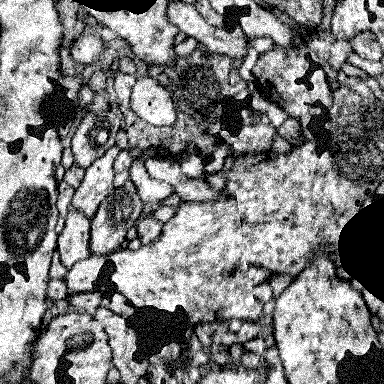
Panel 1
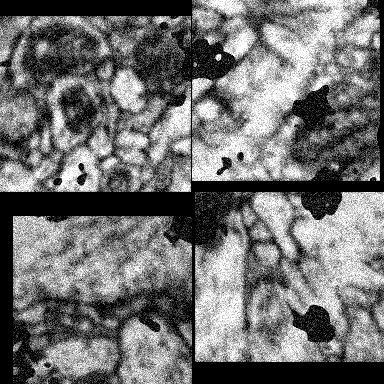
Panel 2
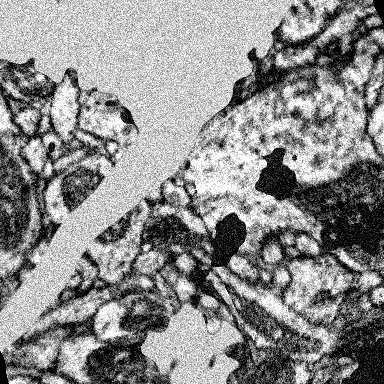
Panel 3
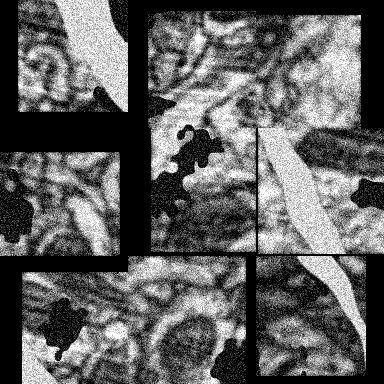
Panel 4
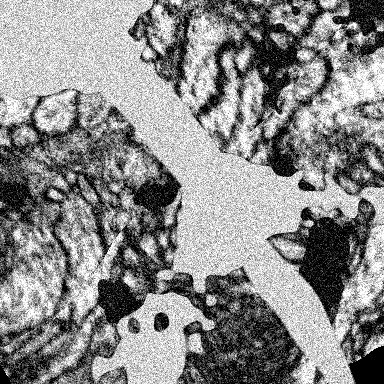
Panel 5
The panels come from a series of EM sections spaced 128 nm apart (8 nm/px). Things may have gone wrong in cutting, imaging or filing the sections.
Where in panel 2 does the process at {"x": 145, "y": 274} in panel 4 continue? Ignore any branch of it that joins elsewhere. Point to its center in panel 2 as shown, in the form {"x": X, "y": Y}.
{"x": 138, "y": 157}

